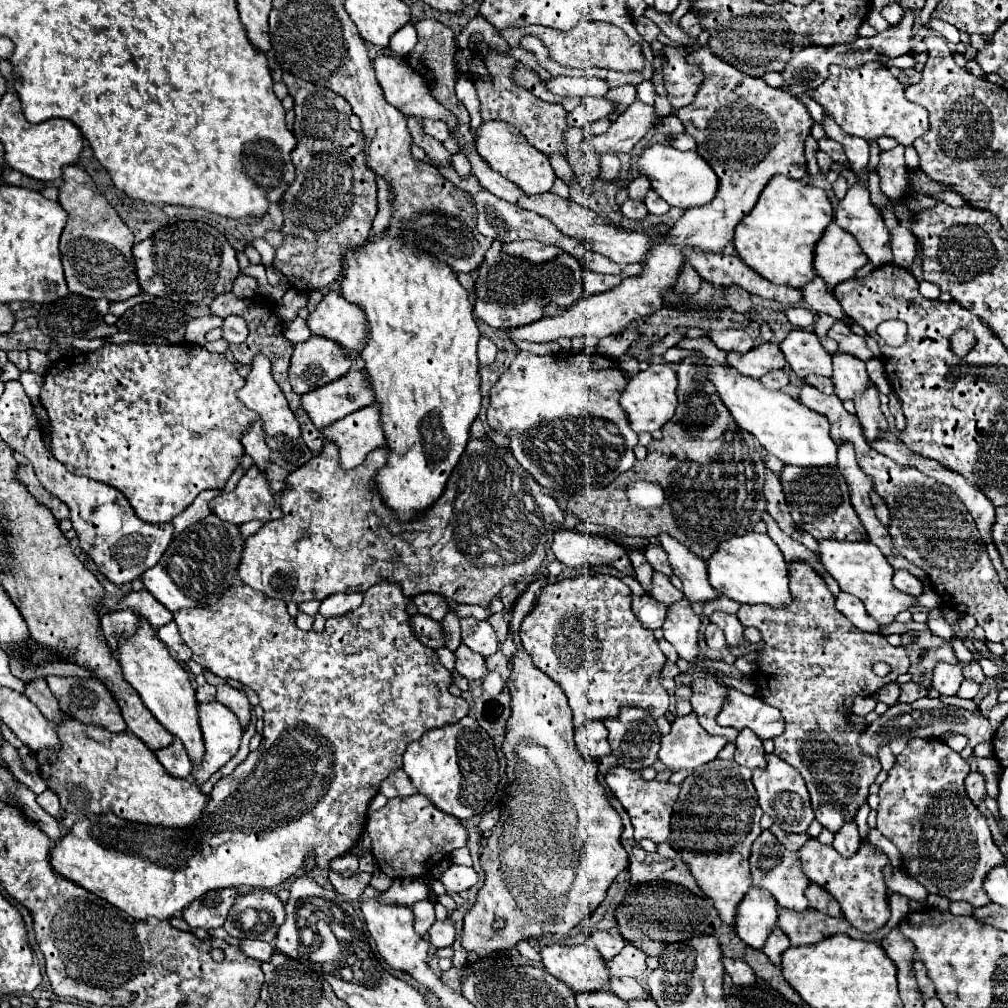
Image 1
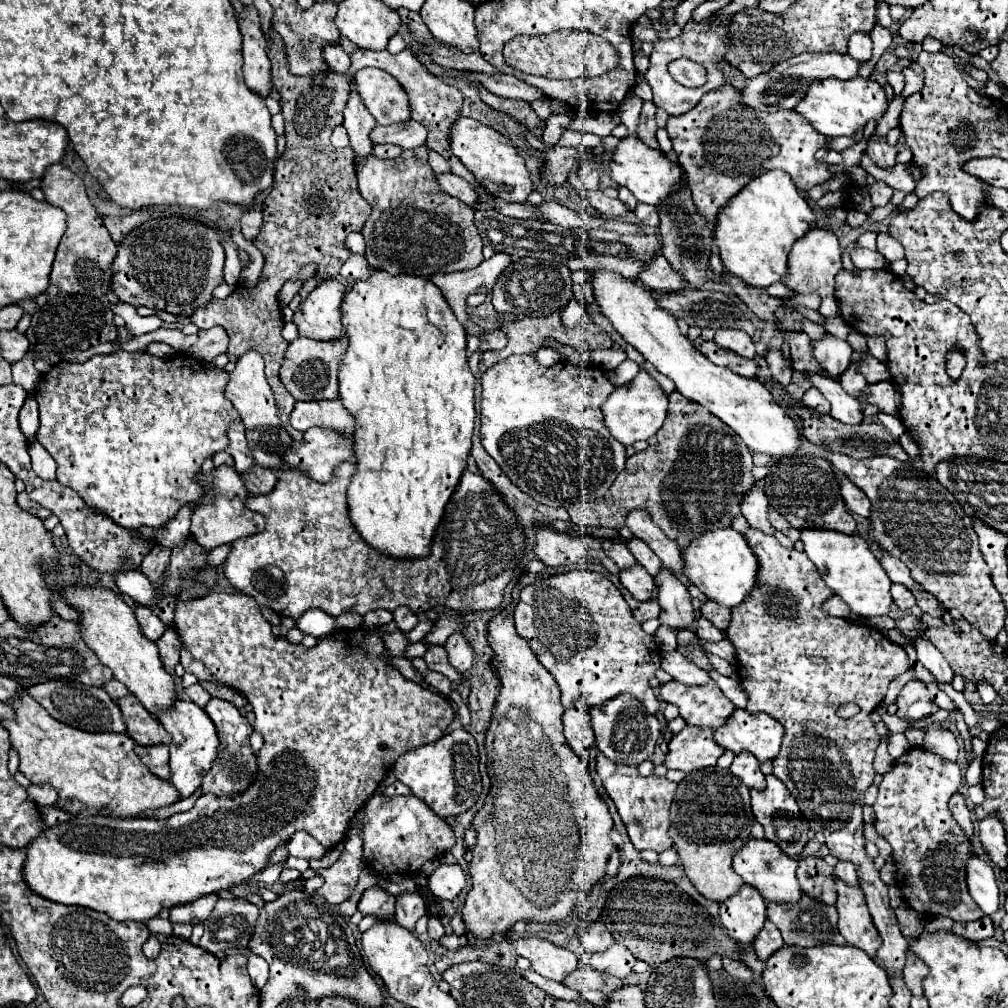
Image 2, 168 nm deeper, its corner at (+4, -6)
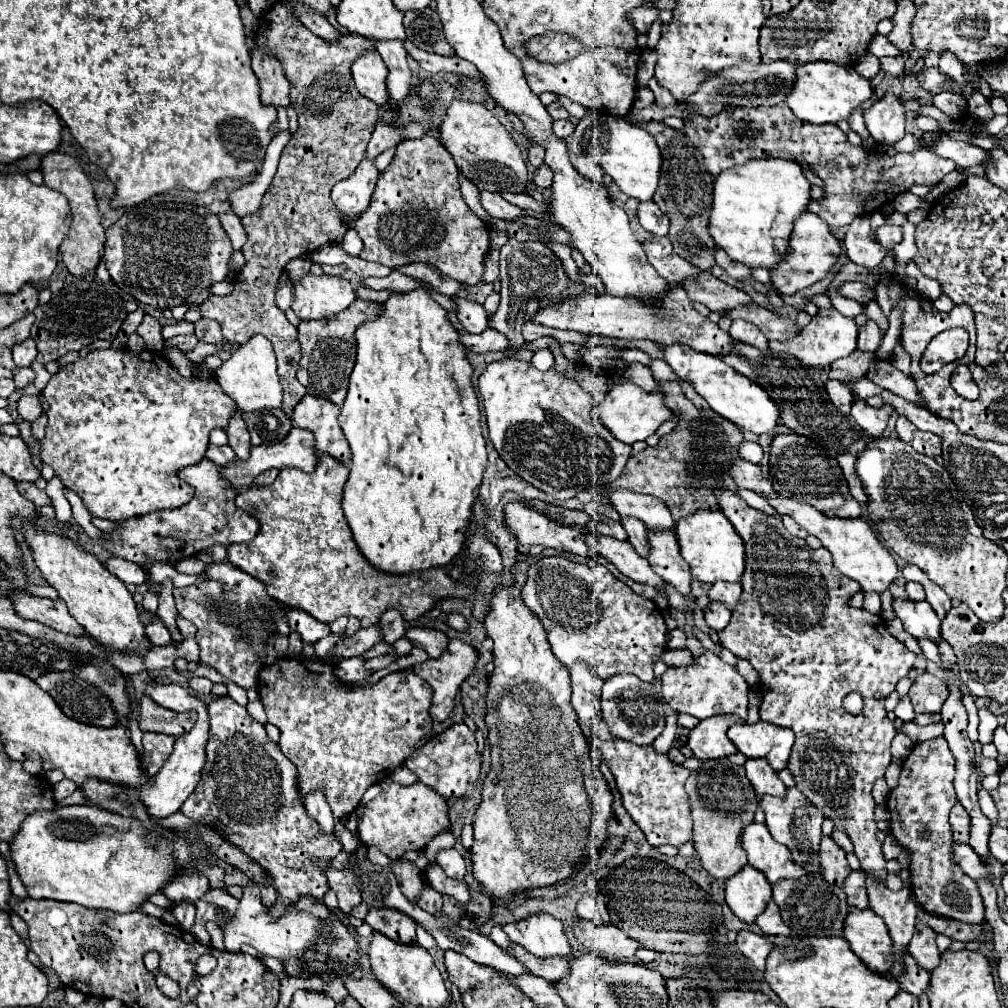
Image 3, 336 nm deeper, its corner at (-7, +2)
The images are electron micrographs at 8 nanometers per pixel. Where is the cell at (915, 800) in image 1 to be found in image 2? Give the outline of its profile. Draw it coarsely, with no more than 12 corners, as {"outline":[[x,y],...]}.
{"outline":[[910,749],[880,783],[874,827],[922,917],[976,921],[976,857],[948,799],[962,771]]}

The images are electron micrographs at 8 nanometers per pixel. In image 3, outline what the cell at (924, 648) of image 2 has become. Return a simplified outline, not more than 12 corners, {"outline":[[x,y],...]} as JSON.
{"outline":[[893,599],[893,611],[913,637],[937,641],[941,621],[927,601]]}

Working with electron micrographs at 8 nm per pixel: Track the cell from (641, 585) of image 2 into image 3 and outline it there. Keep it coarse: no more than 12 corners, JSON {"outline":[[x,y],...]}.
{"outline":[[585,531],[593,555],[625,577],[655,587],[659,610],[669,602],[664,580],[627,541]]}

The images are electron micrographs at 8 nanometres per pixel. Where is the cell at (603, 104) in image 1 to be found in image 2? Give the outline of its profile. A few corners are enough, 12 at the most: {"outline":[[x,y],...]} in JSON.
{"outline":[[550,115],[542,141],[556,145],[572,125],[570,115]]}

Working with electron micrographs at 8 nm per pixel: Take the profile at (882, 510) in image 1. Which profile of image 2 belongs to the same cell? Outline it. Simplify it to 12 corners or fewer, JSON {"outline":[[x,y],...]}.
{"outline":[[852,481],[840,491],[852,513],[870,517],[870,501]]}

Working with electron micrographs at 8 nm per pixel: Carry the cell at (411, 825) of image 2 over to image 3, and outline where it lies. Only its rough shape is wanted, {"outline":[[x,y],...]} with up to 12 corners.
{"outline":[[381,781],[359,839],[399,859],[449,825],[439,793]]}

